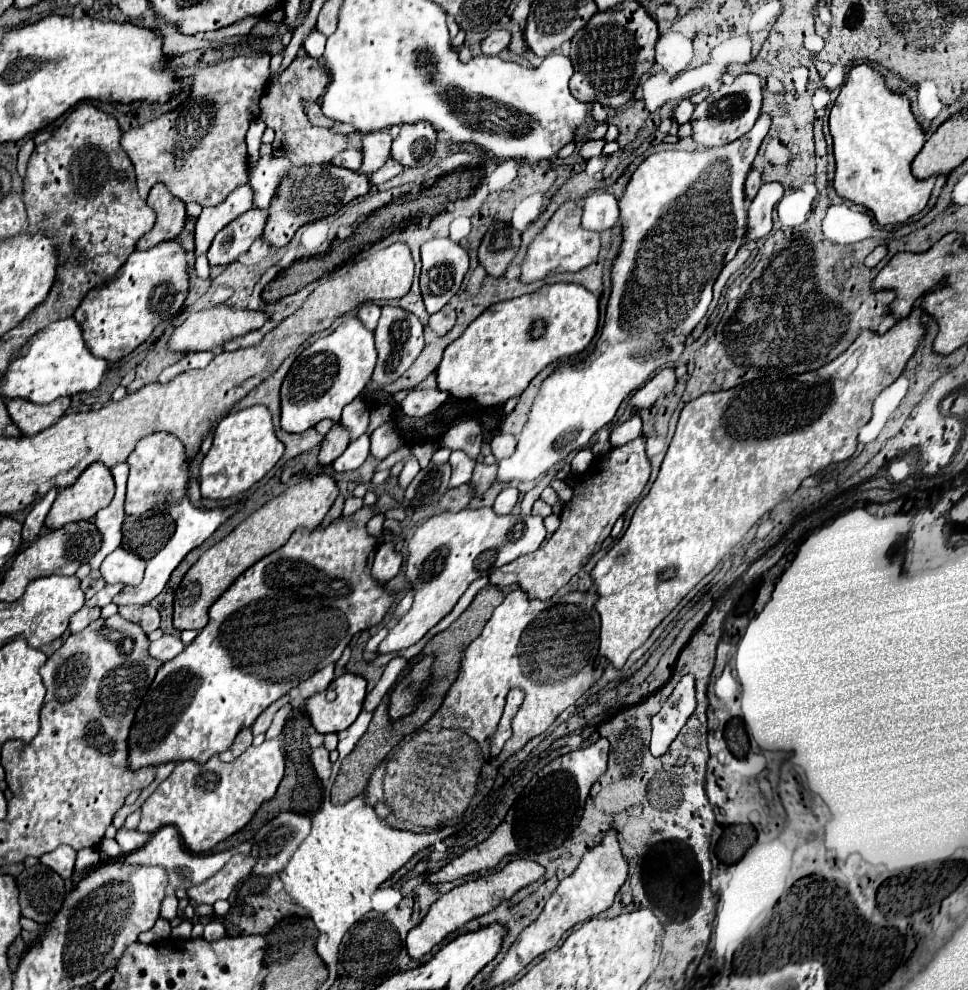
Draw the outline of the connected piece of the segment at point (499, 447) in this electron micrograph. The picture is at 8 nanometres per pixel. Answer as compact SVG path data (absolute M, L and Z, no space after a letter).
M497 434L493 440L491 440L491 452L497 460L503 460L503 458L509 458L517 448L517 436L513 434Z

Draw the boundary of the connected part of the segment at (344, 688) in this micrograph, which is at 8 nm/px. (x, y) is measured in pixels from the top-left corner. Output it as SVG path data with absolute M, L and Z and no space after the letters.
M343 674L335 682L337 700L329 702L325 698L325 692L315 694L307 700L307 714L311 718L311 724L317 732L329 734L329 732L341 732L349 728L355 718L361 712L363 698L367 694L365 678L357 674Z

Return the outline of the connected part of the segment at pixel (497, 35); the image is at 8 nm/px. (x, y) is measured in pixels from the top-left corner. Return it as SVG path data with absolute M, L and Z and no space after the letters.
M497 30L497 32L491 32L483 42L481 42L481 52L487 54L487 56L495 56L499 54L501 50L507 48L511 40L511 34L507 30Z

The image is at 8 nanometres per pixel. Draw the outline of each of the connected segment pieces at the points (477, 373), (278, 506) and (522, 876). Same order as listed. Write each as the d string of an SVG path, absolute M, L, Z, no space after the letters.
M547 284L533 294L525 294L513 300L497 302L487 308L481 316L477 316L469 328L453 340L443 354L443 360L437 368L437 386L439 390L449 392L453 398L467 400L473 398L481 406L497 406L505 404L509 398L521 394L529 382L551 362L559 358L567 358L585 350L591 338L597 332L599 324L599 310L597 310L597 296L591 294L581 284Z
M317 474L287 488L283 494L253 512L227 538L211 546L195 566L189 568L175 592L173 626L177 630L203 630L207 626L207 610L231 586L231 582L235 582L257 560L281 548L297 528L313 530L315 526L319 526L337 496L339 488L335 480L327 474Z
M519 858L519 860L513 860L513 862L505 864L499 872L493 872L493 874L481 876L477 880L471 880L471 882L465 882L465 884L455 886L451 892L443 894L437 902L433 902L431 908L429 908L429 912L425 914L425 918L407 934L407 950L409 950L409 956L413 960L419 960L435 944L439 944L447 934L455 932L457 928L461 928L471 918L483 916L487 910L493 910L499 902L511 898L523 886L529 886L535 880L539 880L543 876L543 872L545 872L545 868L539 862L527 860L527 858Z

